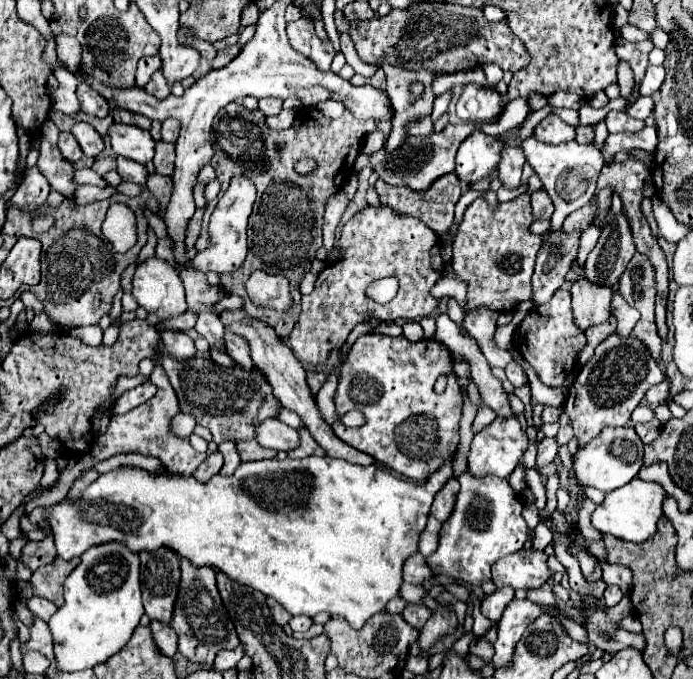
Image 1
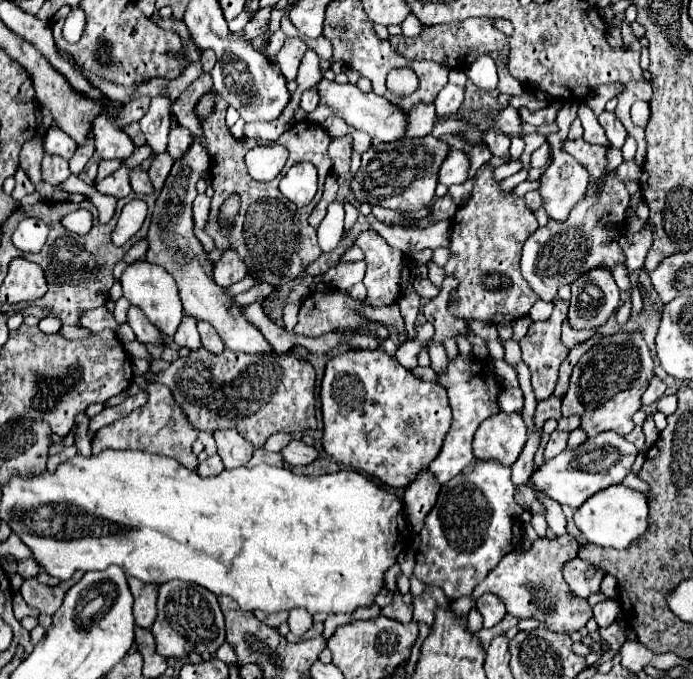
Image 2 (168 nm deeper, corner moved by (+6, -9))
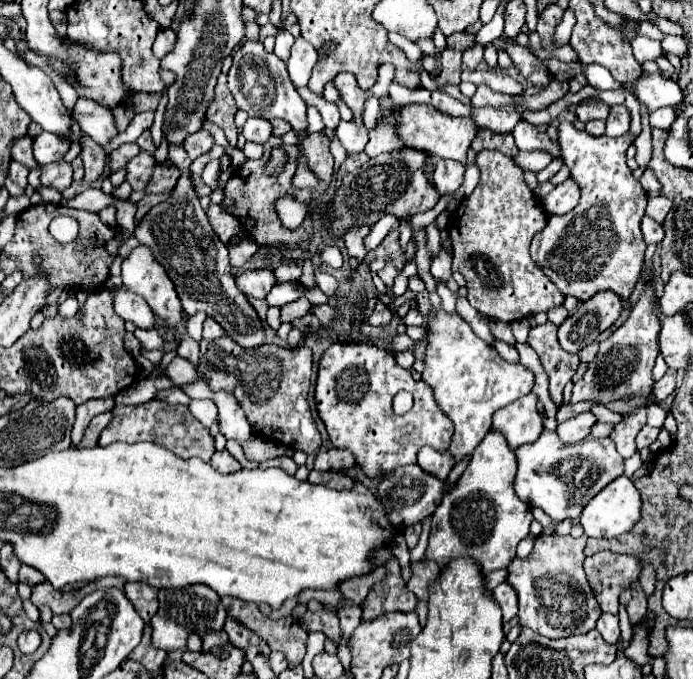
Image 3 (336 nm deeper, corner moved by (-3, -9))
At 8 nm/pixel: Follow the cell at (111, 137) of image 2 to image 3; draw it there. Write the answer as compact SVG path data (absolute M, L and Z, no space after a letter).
M78 98L72 116L78 120L82 132L92 136L92 140L100 146L110 144L118 134L112 110L88 98Z

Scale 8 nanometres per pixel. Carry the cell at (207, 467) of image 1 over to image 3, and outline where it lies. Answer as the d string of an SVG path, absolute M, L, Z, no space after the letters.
M222 450L222 452L216 452L212 458L210 458L210 464L218 470L218 472L236 472L240 470L240 462L234 460L228 450Z

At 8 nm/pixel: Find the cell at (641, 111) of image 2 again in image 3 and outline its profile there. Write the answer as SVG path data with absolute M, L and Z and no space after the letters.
M658 108L658 110L654 110L654 112L650 114L650 124L652 124L652 128L668 130L668 128L672 126L674 118L676 118L674 108Z

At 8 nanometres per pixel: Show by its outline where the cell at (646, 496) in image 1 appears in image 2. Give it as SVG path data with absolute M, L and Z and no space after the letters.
M623 484L609 486L597 492L589 502L583 502L581 508L575 510L575 526L583 532L587 542L605 546L605 548L627 548L633 540L637 540L647 530L647 498L645 494L631 490Z

